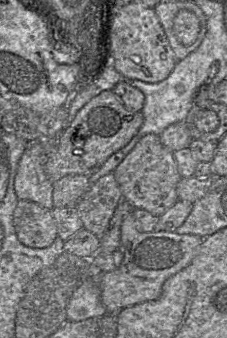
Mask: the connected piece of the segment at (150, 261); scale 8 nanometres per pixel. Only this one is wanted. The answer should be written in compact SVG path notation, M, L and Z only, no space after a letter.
M130 211L125 215L120 227L120 242L123 260L119 268L98 274L101 301L107 314L112 315L126 307L158 299L164 282L190 264L202 238L191 234L160 230L143 232L140 230L133 212Z

